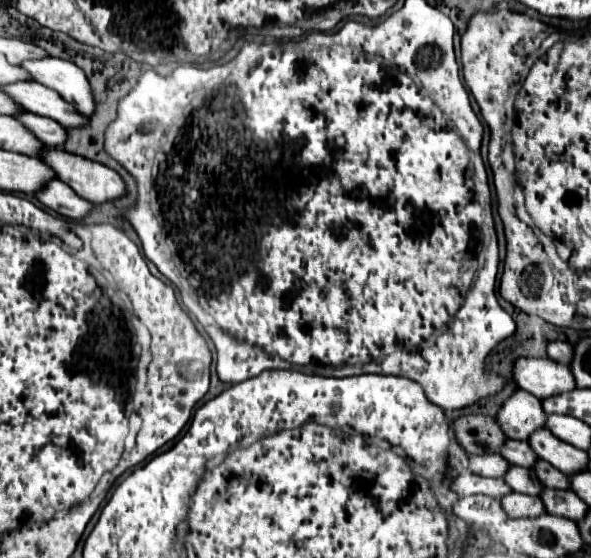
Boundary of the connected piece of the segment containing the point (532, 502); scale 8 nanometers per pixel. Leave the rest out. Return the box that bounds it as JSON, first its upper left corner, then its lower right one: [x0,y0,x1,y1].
[501,492,545,518]

